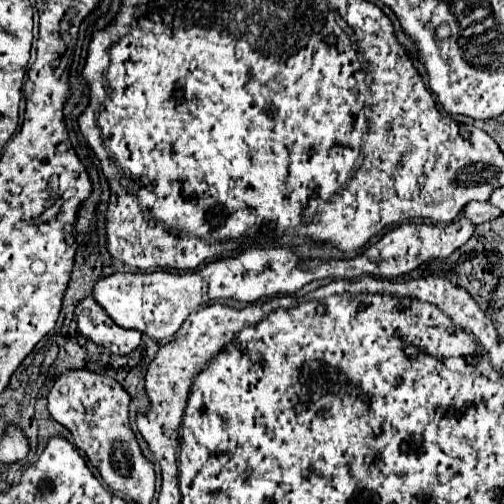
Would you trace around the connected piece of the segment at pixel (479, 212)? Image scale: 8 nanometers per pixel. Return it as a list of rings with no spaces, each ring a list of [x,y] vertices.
[[[474,201],[474,203],[468,203],[466,209],[464,209],[464,217],[468,217],[470,221],[474,221],[476,225],[480,223],[486,223],[486,221],[492,221],[496,217],[500,217],[502,211],[498,207],[494,207],[492,203],[480,203],[480,201]]]

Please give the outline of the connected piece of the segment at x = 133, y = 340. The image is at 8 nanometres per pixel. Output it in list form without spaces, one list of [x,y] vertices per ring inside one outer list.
[[[89,296],[82,303],[90,303],[80,311],[80,303],[76,307],[76,321],[82,335],[92,339],[96,345],[108,347],[116,355],[126,355],[140,345],[140,331],[118,327],[110,315]]]

